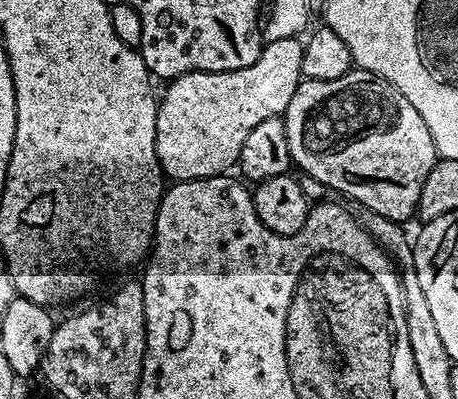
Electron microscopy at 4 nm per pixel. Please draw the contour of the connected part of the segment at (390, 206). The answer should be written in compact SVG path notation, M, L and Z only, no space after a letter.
M353 69L345 77L337 77L337 81L303 79L299 84L297 93L293 93L293 101L289 101L287 110L283 112L281 118L285 125L285 133L289 137L291 162L300 172L308 174L309 177L315 178L319 182L323 182L332 192L337 193L337 191L340 191L341 194L348 195L351 199L356 199L360 208L367 208L372 210L373 213L379 213L383 217L392 219L397 224L406 224L406 219L418 212L421 189L425 185L425 177L429 177L429 173L437 161L435 146L433 145L433 133L429 133L429 125L425 125L425 121L421 121L421 113L417 113L417 109L413 109L413 104L405 98L405 93L397 90L385 77L374 75L368 71Z

